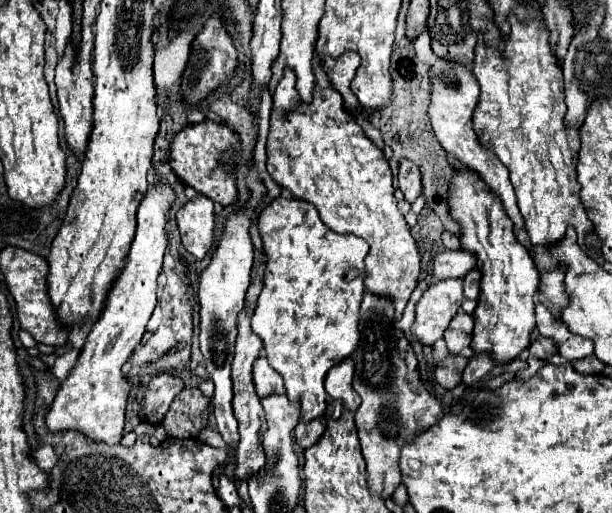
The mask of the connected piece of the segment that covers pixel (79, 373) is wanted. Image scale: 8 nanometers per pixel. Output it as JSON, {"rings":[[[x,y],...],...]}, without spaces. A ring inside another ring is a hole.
{"rings":[[[164,180],[150,188],[140,202],[136,236],[128,252],[126,268],[120,272],[112,290],[108,292],[106,308],[102,310],[98,322],[88,334],[78,362],[70,370],[68,378],[62,382],[46,414],[46,426],[50,432],[76,430],[96,442],[120,442],[124,430],[124,408],[130,394],[130,384],[122,374],[122,366],[130,358],[134,346],[140,342],[156,306],[156,280],[162,268],[162,256],[168,248],[164,212],[170,210],[172,202],[174,190]]]}

